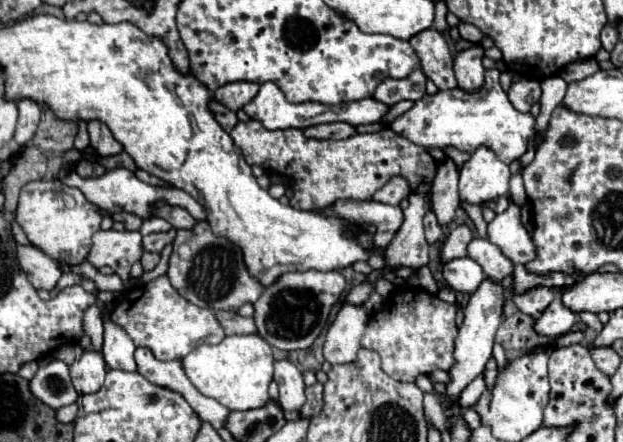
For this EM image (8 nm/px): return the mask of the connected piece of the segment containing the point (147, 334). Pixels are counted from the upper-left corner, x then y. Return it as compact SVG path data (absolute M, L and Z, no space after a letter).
M167 276L151 280L141 290L135 288L131 292L125 292L121 296L119 304L115 306L111 318L119 326L123 326L123 330L131 336L135 346L149 348L159 360L185 358L197 346L201 346L201 344L219 344L225 338L223 328L217 322L213 310L199 308L199 306L187 302L169 284Z

